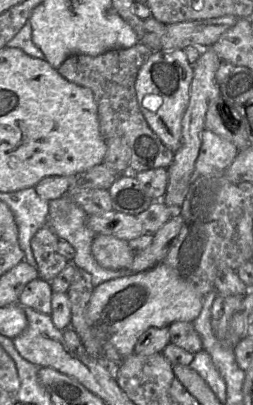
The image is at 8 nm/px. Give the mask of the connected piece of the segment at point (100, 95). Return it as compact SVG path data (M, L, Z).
M138 42L130 48L114 49L97 56L72 55L57 68L66 80L92 91L101 135L105 140L121 138L126 142L130 151L129 171L134 174L156 168L167 169L174 157L174 152L161 142L142 115L134 87L138 71L154 52Z

